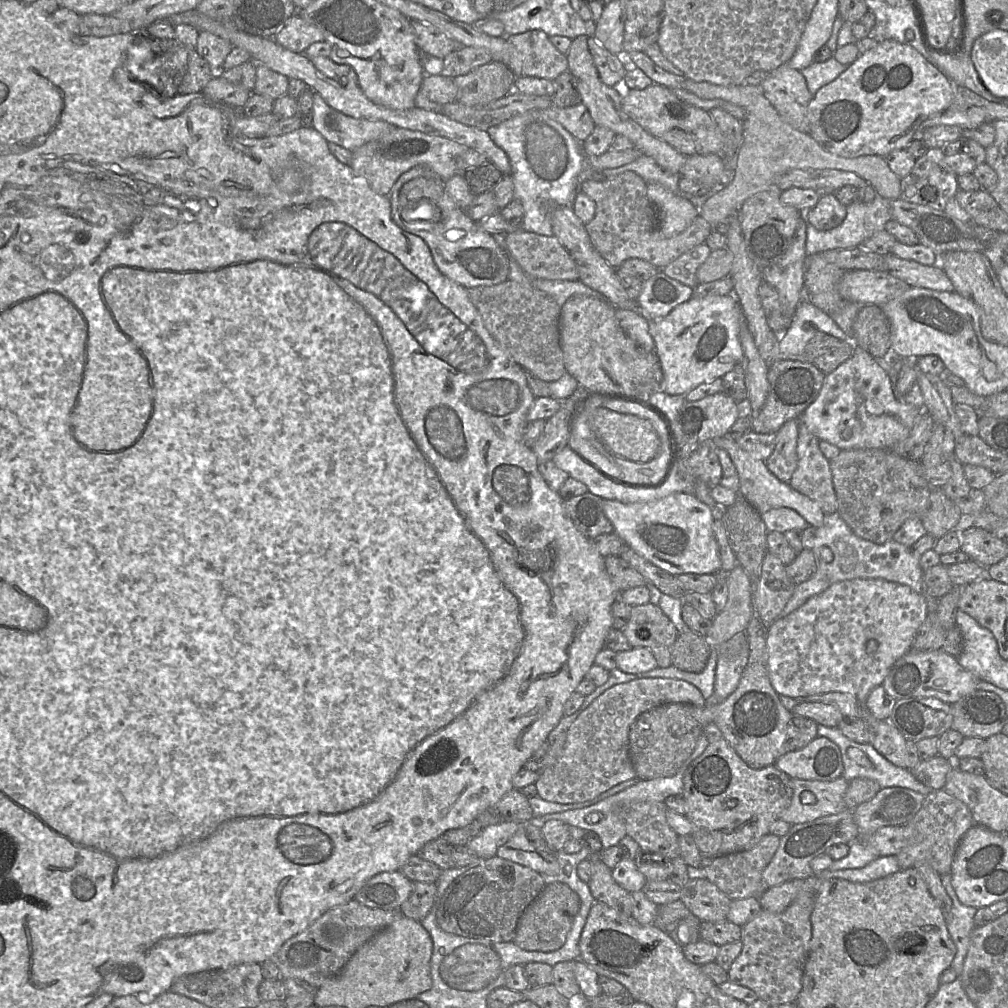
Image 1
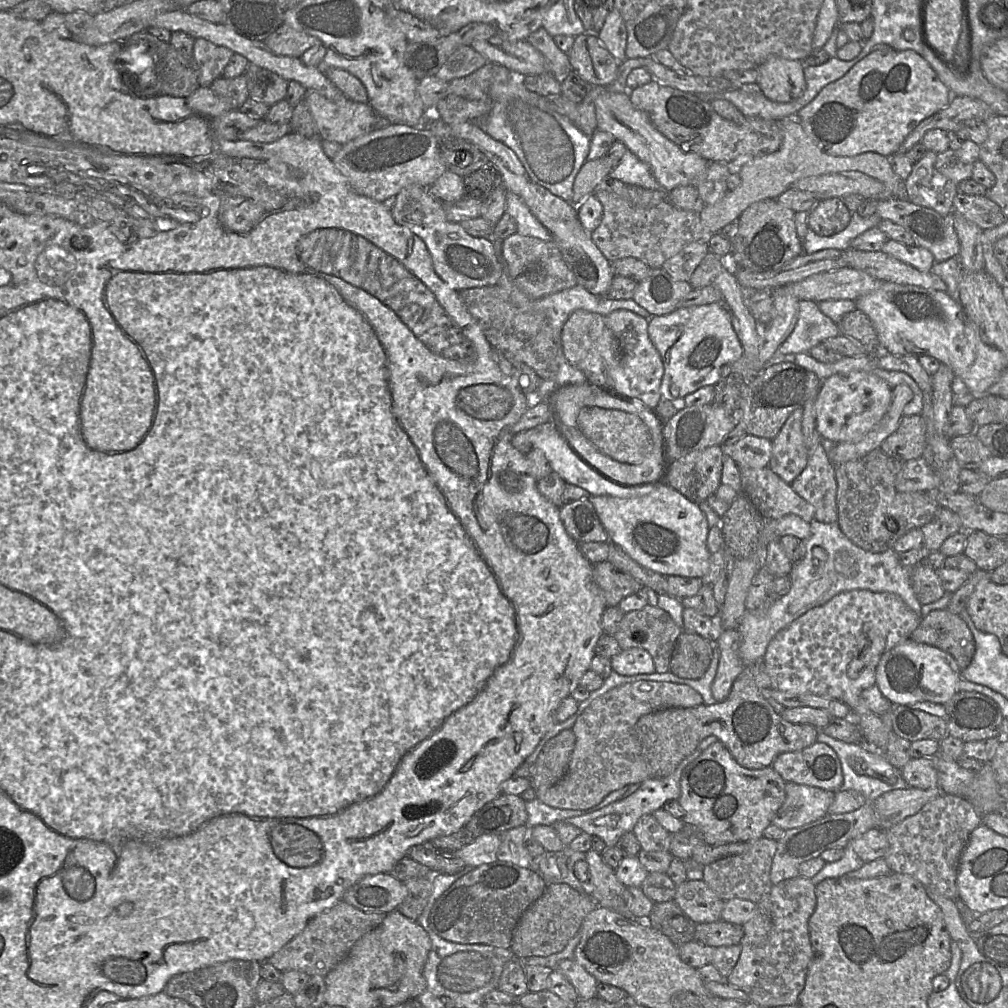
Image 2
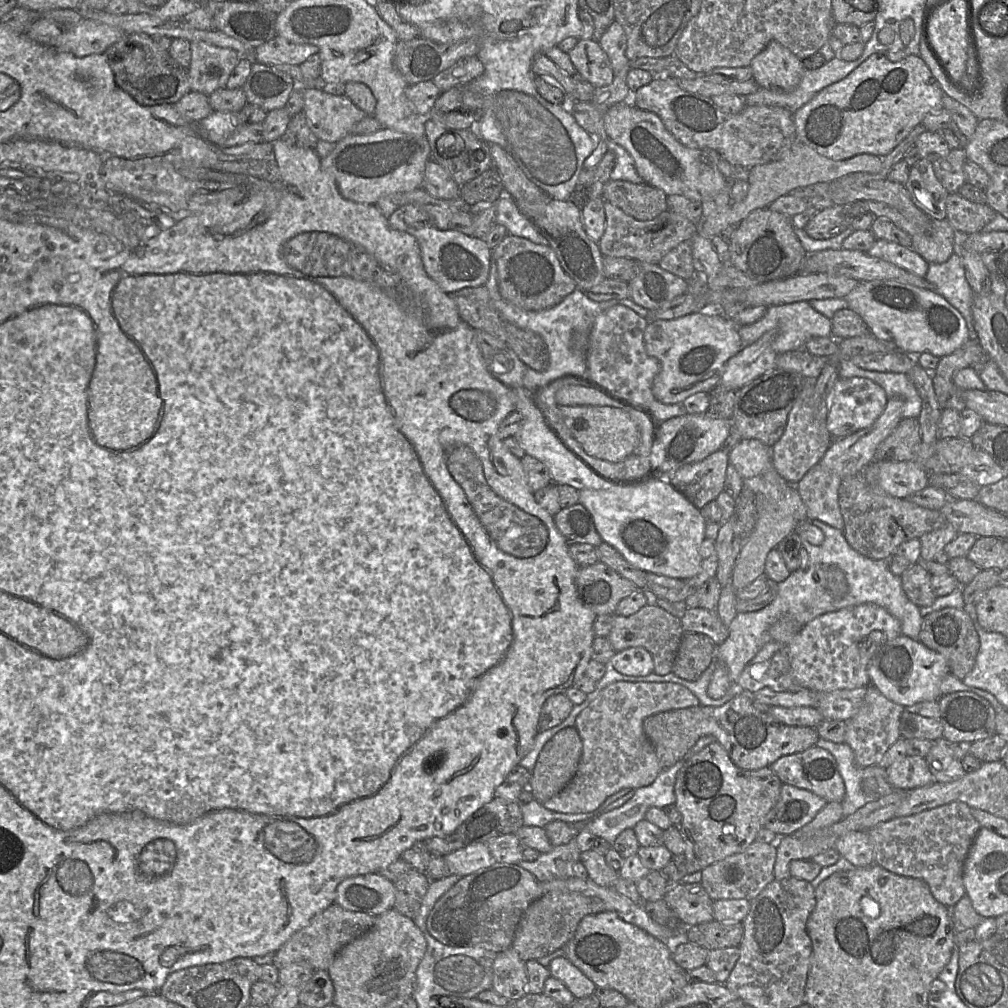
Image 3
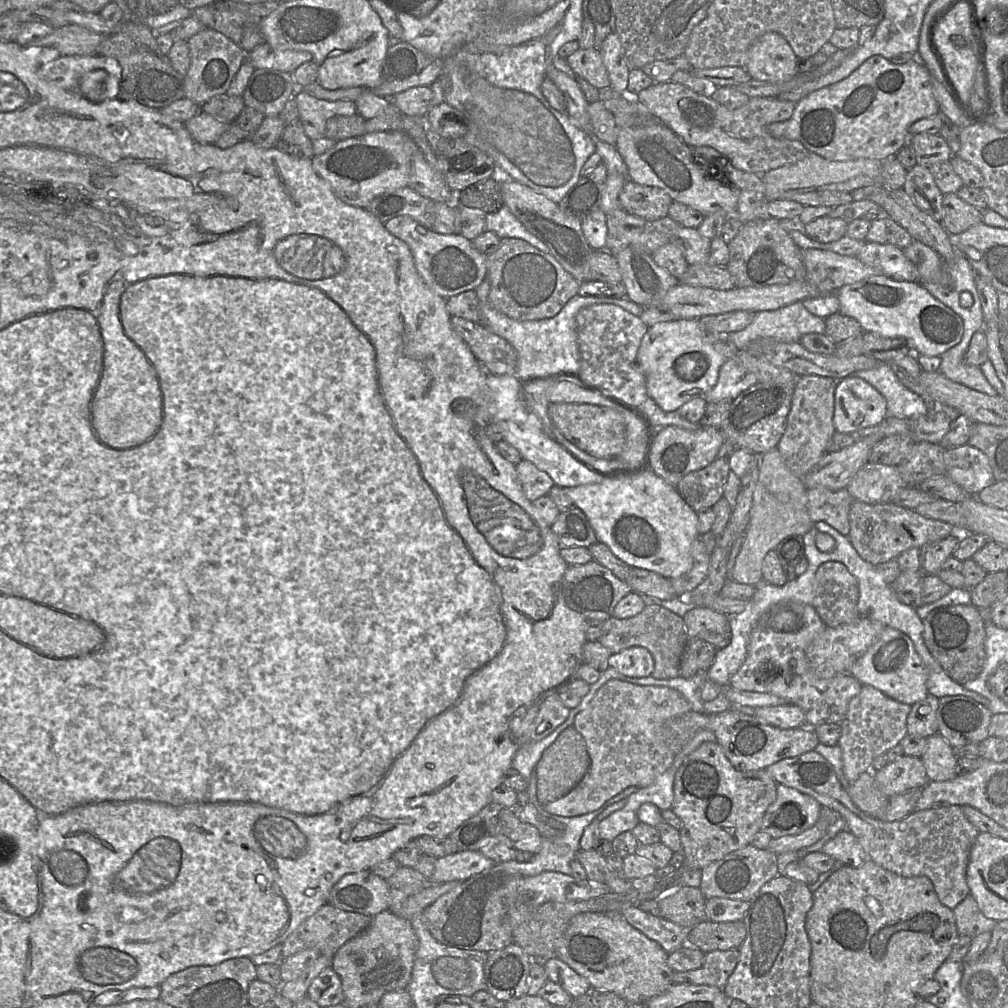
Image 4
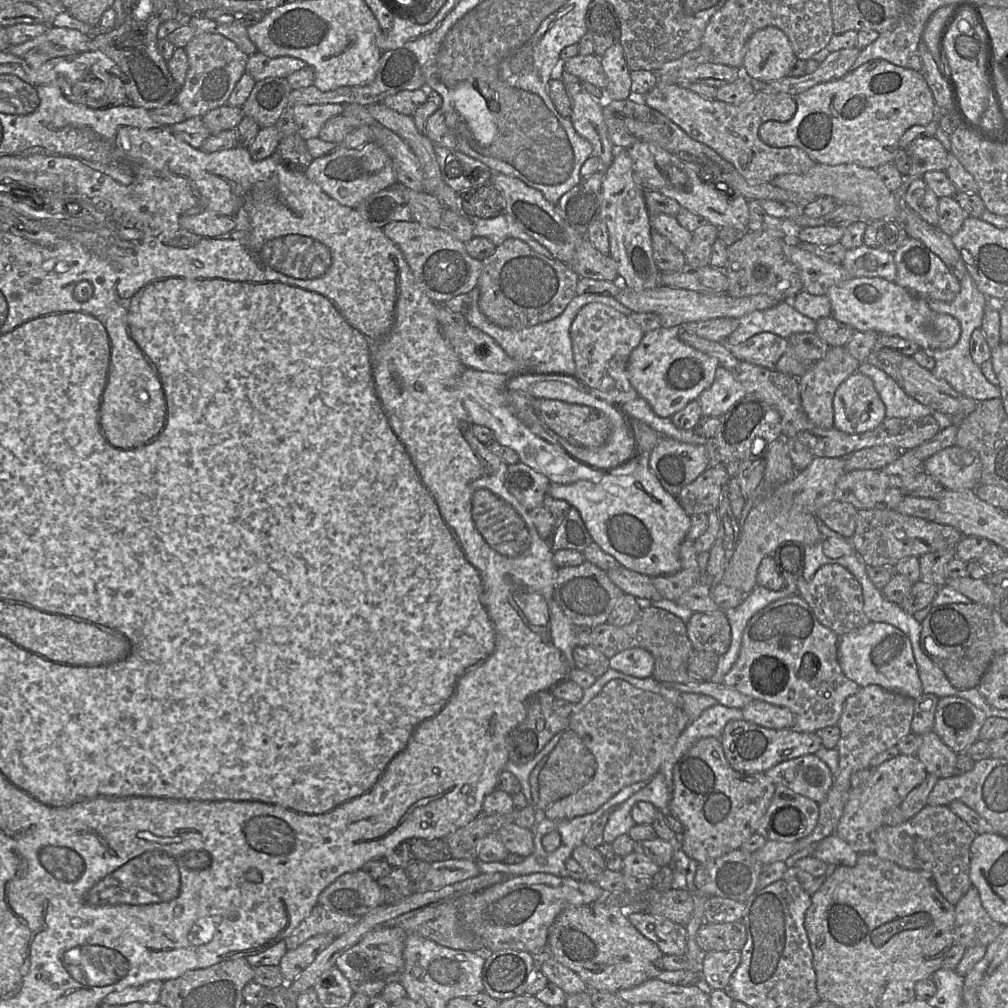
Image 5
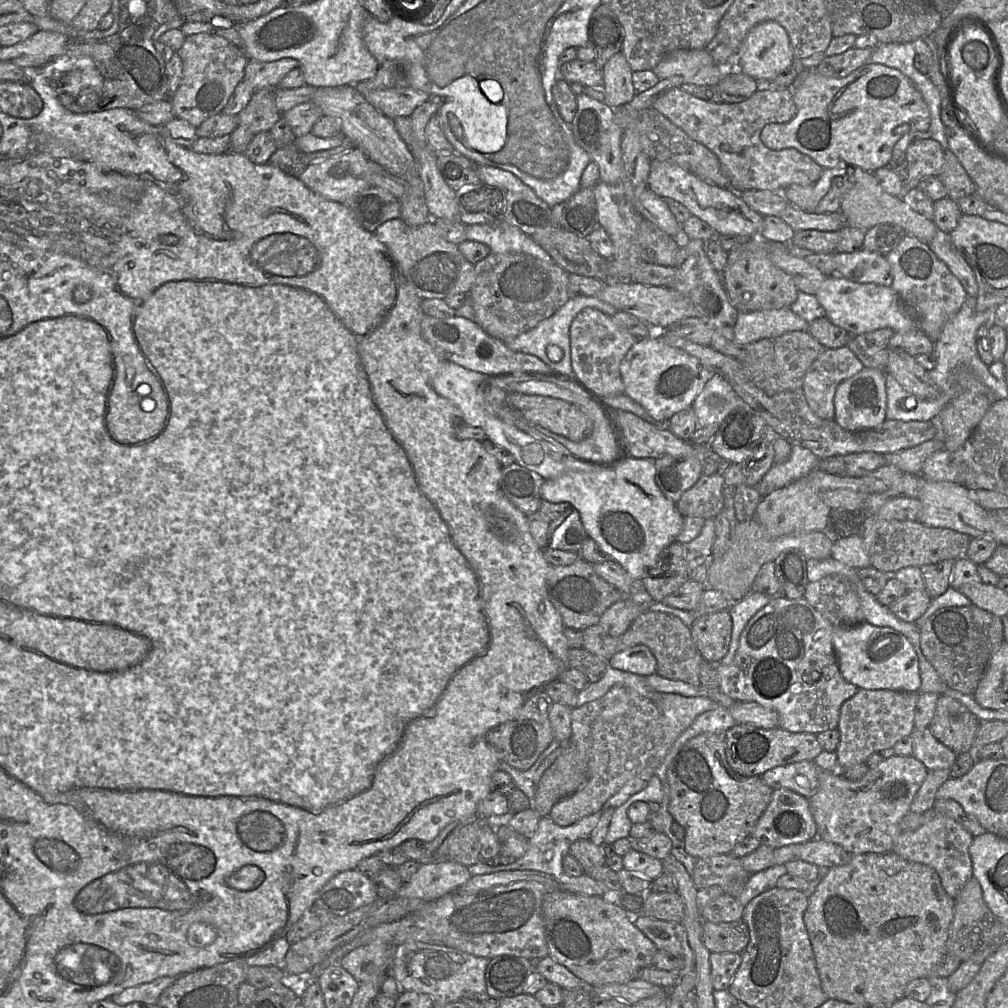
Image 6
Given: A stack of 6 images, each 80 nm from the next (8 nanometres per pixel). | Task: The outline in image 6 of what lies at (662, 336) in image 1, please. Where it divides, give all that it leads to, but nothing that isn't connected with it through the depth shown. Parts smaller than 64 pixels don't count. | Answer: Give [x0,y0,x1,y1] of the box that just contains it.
[620,333,715,422]

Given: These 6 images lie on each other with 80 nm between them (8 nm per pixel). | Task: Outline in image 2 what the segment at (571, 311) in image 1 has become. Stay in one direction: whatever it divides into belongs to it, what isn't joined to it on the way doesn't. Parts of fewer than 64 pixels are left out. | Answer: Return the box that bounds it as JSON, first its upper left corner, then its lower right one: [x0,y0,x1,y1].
[560,310,619,386]

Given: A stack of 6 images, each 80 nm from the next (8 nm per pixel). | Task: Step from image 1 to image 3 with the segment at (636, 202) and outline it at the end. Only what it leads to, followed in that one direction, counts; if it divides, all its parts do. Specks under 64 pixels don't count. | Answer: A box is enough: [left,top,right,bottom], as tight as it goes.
[597,201,698,264]

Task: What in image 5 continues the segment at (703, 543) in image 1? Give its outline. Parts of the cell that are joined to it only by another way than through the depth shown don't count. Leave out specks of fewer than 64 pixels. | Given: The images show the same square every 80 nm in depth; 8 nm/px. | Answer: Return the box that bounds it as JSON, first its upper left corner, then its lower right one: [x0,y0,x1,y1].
[547,457,691,577]

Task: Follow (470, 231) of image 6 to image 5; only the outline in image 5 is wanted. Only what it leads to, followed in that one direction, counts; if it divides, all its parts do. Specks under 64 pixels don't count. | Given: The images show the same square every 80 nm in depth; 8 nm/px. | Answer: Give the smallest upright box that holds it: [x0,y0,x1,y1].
[473,212,552,258]

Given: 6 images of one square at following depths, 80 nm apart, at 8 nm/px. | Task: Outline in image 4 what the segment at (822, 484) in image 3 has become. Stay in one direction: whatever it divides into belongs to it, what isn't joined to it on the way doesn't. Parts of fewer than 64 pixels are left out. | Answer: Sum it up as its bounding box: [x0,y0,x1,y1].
[808,488,853,537]

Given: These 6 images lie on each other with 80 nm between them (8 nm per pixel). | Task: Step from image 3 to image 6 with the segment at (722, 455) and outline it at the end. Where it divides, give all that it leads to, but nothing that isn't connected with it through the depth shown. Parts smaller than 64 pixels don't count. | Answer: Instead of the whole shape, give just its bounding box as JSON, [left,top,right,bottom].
[677,475,723,518]

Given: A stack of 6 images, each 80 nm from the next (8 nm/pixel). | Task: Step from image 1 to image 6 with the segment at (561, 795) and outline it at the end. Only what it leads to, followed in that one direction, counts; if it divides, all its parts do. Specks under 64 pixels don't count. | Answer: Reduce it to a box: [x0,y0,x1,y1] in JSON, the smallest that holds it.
[548,685,664,827]

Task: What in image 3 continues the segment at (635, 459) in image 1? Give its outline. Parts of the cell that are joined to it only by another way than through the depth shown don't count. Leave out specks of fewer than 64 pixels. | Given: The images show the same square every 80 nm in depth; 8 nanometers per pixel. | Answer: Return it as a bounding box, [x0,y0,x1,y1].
[559,405,639,462]

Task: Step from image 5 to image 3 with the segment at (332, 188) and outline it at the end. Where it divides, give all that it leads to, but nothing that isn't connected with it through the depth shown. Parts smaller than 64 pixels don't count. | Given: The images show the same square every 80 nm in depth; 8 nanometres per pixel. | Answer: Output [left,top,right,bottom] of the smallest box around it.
[321,128,431,204]

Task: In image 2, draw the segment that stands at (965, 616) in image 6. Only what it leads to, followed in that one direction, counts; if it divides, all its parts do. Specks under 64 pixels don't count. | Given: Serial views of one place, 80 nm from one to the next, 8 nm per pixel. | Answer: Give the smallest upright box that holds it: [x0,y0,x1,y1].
[910,609,976,671]

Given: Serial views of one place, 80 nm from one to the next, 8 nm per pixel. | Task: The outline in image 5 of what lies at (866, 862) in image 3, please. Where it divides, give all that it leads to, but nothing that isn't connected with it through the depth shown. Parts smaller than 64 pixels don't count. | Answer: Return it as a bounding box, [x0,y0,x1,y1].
[812,834,858,867]

